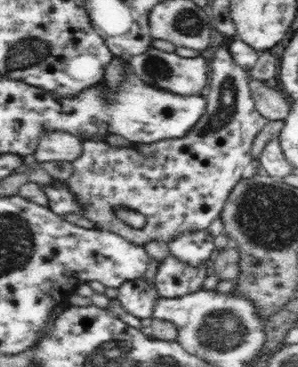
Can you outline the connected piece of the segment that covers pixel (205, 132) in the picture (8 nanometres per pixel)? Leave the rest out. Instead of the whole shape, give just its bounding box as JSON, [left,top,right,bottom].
[66,43,268,246]

